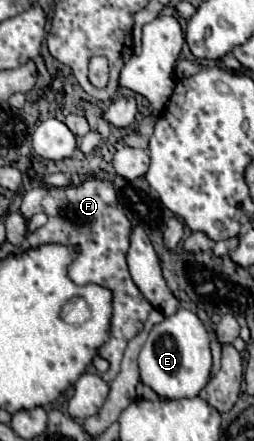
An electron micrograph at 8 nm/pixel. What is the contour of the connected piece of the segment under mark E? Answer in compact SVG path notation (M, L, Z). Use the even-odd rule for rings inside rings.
M179 307L177 313L173 313L173 317L165 317L165 321L153 325L139 353L141 381L167 399L199 395L199 391L209 381L211 363L213 361L209 349L209 333L197 315L183 307Z

